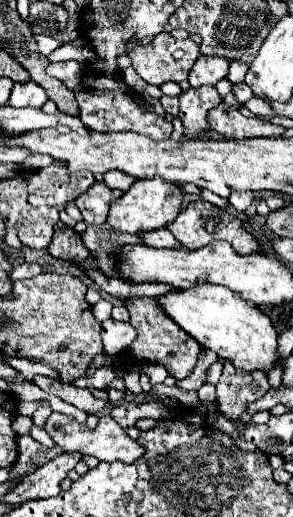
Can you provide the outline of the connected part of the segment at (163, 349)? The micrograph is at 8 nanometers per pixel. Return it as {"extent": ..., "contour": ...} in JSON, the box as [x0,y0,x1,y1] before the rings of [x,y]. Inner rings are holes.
{"extent":[122,297,200,379],"contour":[[[144,297],[144,299],[128,299],[126,307],[130,311],[130,325],[136,327],[138,337],[134,339],[134,345],[130,345],[130,351],[124,353],[122,359],[122,367],[132,365],[134,361],[142,361],[142,363],[160,363],[164,365],[174,377],[184,379],[192,373],[194,365],[196,365],[196,357],[200,353],[200,345],[196,339],[192,339],[190,335],[186,335],[186,331],[182,331],[176,323],[170,323],[170,319],[166,319],[166,315],[162,315],[162,311],[158,311],[158,307],[154,307],[154,297]]]}

